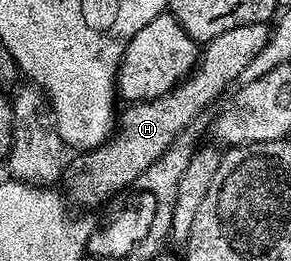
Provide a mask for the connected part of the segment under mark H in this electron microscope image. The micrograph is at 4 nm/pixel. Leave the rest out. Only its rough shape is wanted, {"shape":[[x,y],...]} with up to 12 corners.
{"shape":[[265,21],[206,42],[190,75],[136,101],[74,154],[61,189],[95,211],[130,190],[271,40]]}

